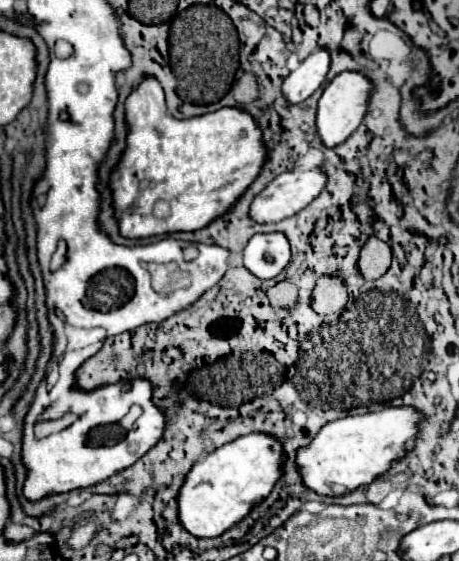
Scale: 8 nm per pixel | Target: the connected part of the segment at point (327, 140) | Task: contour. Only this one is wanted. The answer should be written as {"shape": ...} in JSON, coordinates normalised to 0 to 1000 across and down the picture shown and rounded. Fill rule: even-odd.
{"shape":[[[747,128],[734,132],[704,160],[691,189],[691,239],[704,260],[725,264],[752,253],[786,221],[800,200],[800,178],[808,168],[808,146],[786,128]]]}

